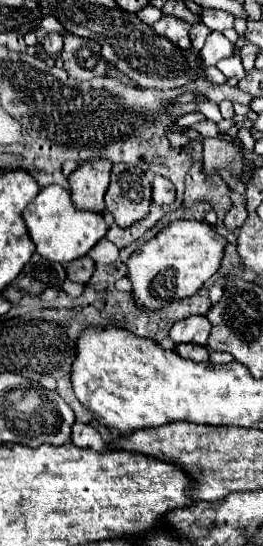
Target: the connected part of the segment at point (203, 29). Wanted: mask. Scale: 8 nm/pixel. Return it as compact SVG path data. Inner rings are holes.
M195 23L191 27L191 45L195 51L201 51L203 49L203 43L205 43L205 37L211 33L211 29L203 23Z

